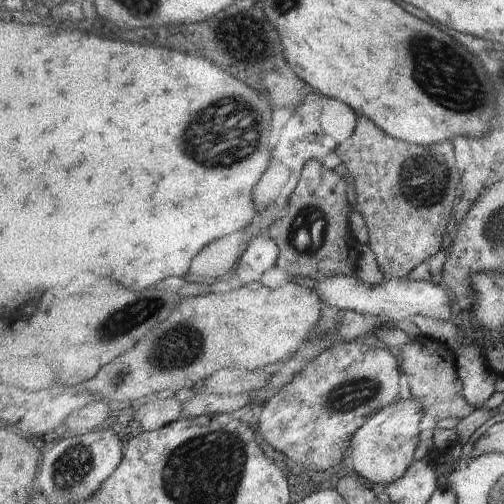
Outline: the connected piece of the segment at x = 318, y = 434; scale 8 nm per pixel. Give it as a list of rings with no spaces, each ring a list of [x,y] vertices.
[[[367,339],[334,345],[308,365],[283,391],[275,393],[263,404],[257,430],[271,447],[281,450],[289,460],[322,474],[336,473],[345,456],[351,454],[349,446],[355,432],[366,419],[376,409],[399,400],[400,370],[397,358],[386,346],[374,344]]]

